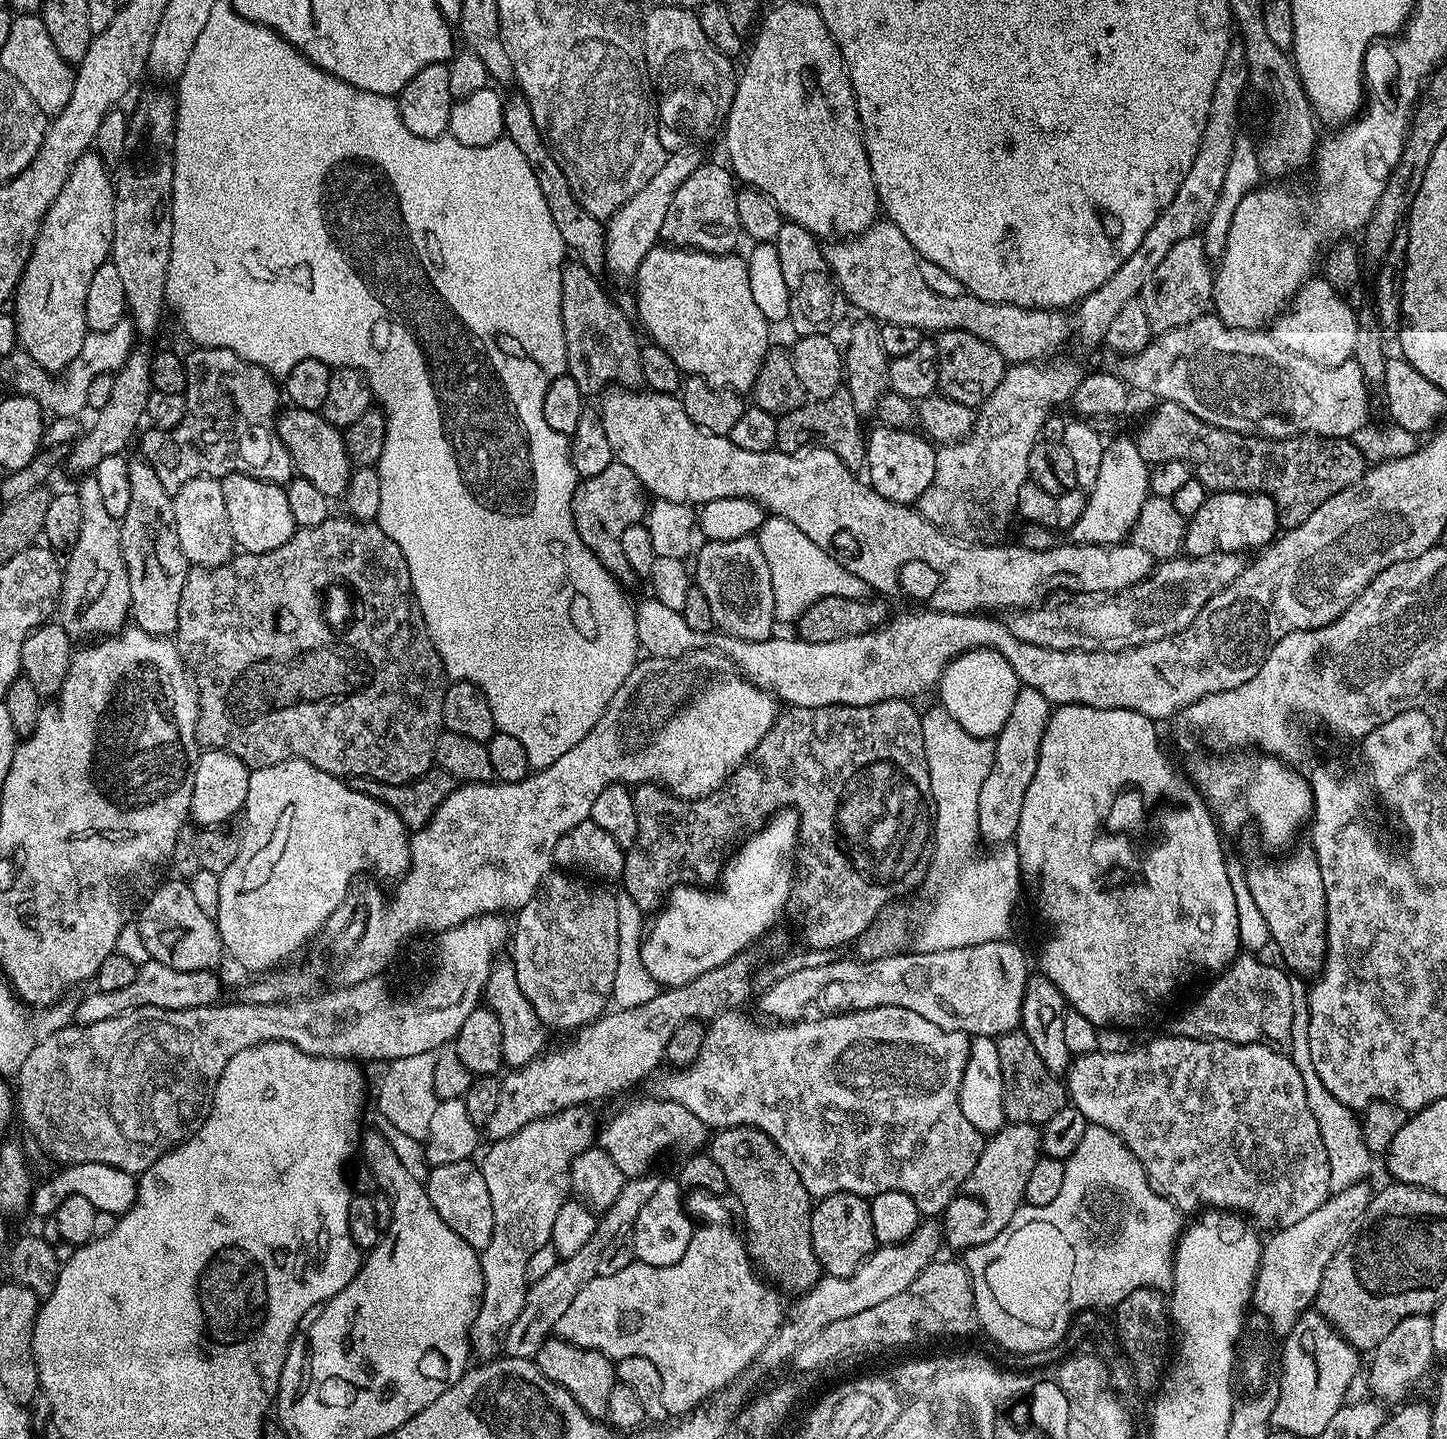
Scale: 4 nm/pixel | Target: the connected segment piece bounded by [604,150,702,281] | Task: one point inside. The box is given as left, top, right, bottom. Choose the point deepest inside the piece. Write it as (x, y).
(634, 229)

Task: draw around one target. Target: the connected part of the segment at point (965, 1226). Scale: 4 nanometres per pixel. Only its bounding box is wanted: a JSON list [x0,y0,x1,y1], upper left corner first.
[942,1123,1040,1250]

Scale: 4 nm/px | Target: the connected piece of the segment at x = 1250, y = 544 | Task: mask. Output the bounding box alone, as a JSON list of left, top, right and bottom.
[1183,492,1278,558]

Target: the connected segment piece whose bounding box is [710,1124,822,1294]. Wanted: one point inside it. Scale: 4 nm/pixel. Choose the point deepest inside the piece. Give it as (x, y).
(777, 1232)

